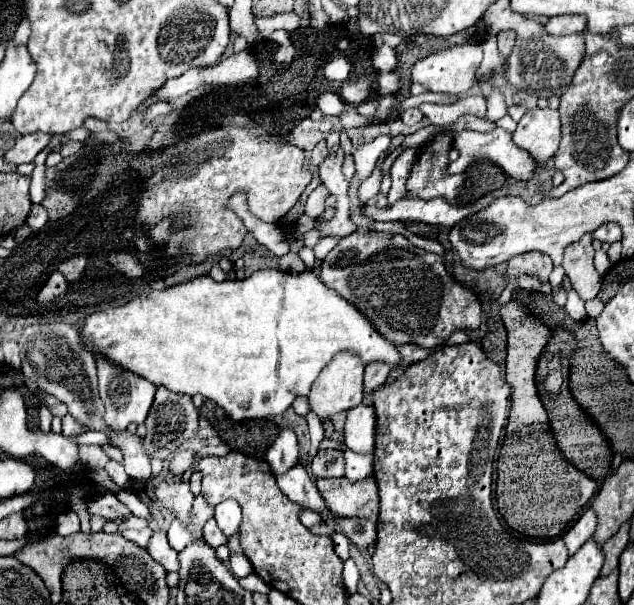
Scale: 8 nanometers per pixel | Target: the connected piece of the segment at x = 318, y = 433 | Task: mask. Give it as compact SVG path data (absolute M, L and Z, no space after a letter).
M311 410L310 418L308 418L307 422L311 436L311 449L309 449L307 459L309 459L309 461L313 461L313 457L315 457L315 455L317 455L317 451L319 451L319 441L324 437L324 429L319 418Z

